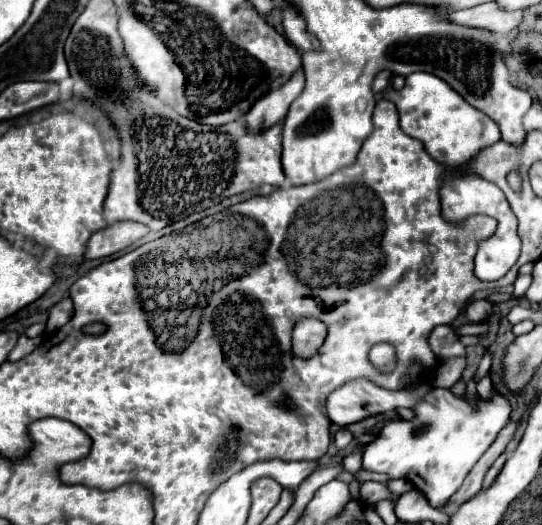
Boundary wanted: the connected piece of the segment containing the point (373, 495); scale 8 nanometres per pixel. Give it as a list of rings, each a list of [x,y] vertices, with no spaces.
[[[360,482],[360,502],[364,506],[372,506],[380,500],[390,500],[390,502],[396,502],[398,496],[392,494],[388,490],[386,484],[382,482]]]

